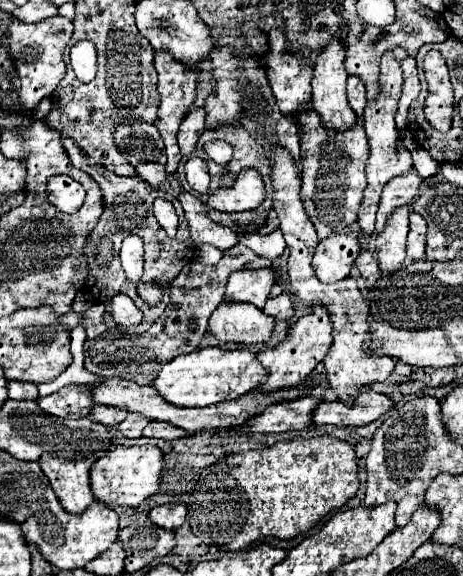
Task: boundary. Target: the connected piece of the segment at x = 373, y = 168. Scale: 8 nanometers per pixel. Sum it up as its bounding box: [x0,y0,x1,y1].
[359,51,411,235]

